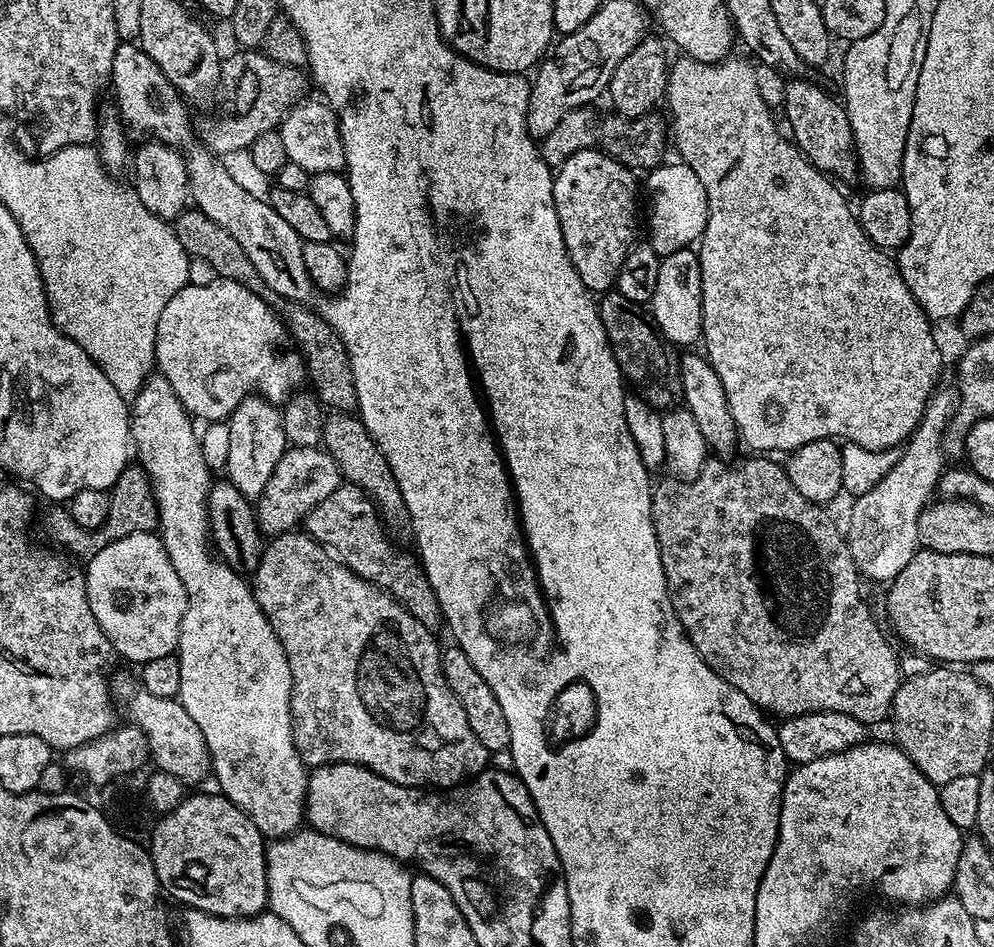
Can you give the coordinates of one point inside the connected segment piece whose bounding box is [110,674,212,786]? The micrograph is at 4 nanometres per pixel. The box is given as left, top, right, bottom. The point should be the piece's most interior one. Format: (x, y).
(175, 744)

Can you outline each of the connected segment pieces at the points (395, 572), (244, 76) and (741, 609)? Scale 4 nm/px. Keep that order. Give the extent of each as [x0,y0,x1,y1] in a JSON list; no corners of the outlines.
[[302,482,445,630],[199,50,310,158],[652,458,902,726]]

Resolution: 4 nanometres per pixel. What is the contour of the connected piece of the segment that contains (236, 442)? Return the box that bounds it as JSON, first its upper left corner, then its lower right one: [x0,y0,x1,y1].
[226,394,289,498]

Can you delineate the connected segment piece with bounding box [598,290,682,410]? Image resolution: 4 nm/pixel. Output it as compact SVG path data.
M609 290L599 297L598 307L608 344L627 387L651 408L671 410L677 407L682 400L680 356L677 349L650 323L645 305L630 302L630 298L622 298L619 292Z

